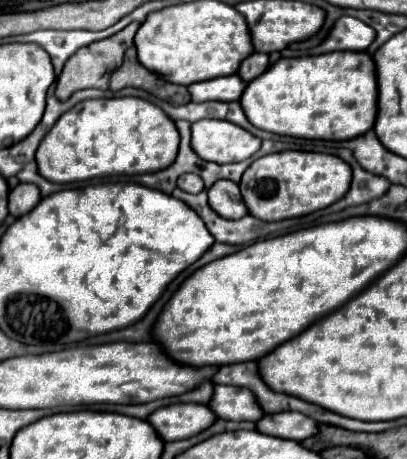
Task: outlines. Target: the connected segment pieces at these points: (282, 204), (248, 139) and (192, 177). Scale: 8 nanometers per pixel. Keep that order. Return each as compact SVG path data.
M286 150L254 160L242 174L240 190L248 214L266 222L276 222L306 216L338 202L348 192L350 180L352 172L348 164L336 156Z
M198 120L192 124L192 150L216 164L230 164L258 152L262 140L228 120Z
M184 174L178 178L178 186L190 194L196 194L196 192L202 192L204 190L204 184L202 180L196 176L196 174Z

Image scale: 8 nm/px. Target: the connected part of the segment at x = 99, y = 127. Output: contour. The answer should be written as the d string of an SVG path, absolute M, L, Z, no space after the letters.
M98 98L98 100L84 100L62 114L56 126L48 130L44 140L40 142L40 148L36 150L36 164L38 174L50 182L80 182L80 180L92 180L92 178L104 178L104 176L116 176L116 174L148 174L158 172L162 168L168 168L168 164L174 162L178 152L178 130L174 122L152 102L142 98Z

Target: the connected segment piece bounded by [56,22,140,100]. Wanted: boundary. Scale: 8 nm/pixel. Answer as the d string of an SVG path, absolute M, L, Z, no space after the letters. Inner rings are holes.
M132 22L132 24L128 24L124 30L120 30L118 34L80 48L80 50L64 64L64 70L60 72L60 76L58 76L58 80L56 80L56 98L68 100L74 92L84 90L84 88L100 88L100 90L106 90L106 88L108 88L110 74L122 64L124 52L126 52L126 48L132 46L132 40L134 40L134 34L136 34L138 26L140 26L140 22Z

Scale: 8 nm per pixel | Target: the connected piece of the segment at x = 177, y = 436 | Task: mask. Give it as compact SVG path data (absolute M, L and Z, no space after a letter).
M172 404L154 410L148 416L152 428L156 428L158 436L164 442L184 440L202 430L206 430L216 420L214 412L204 404Z

